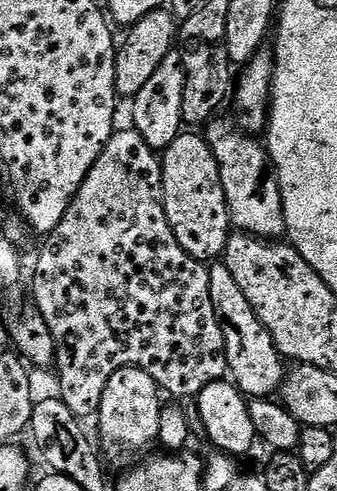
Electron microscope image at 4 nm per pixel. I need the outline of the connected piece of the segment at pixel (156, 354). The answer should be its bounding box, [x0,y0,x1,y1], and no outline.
[32,128,228,420]

